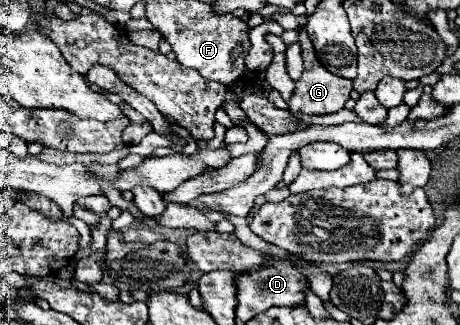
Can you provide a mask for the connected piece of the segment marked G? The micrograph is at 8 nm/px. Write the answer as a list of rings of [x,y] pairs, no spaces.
[[[300,29],[300,47],[302,47],[302,59],[304,59],[304,73],[302,79],[296,83],[294,93],[288,101],[288,109],[292,111],[300,111],[300,113],[308,113],[308,115],[324,115],[324,113],[334,113],[344,109],[344,103],[350,99],[350,91],[352,91],[352,81],[332,75],[326,67],[322,67],[322,63],[316,59],[314,47],[308,39],[308,33],[304,29]]]

